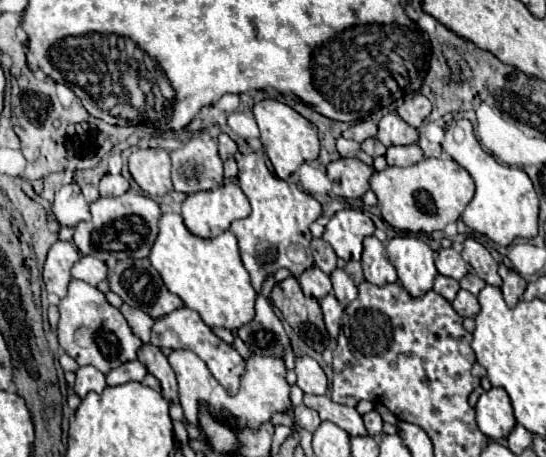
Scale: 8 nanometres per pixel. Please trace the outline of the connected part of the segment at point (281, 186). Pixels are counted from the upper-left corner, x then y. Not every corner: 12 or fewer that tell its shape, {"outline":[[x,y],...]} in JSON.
{"outline":[[239,154],[251,214],[231,232],[257,294],[287,268],[313,266],[321,204]]}

